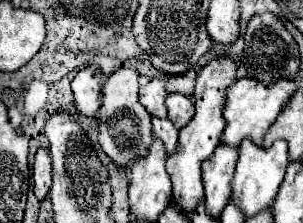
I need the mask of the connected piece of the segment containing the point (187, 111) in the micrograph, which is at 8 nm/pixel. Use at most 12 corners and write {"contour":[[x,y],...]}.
{"contour":[[169,94],[169,120],[181,130],[195,114],[193,100]]}

